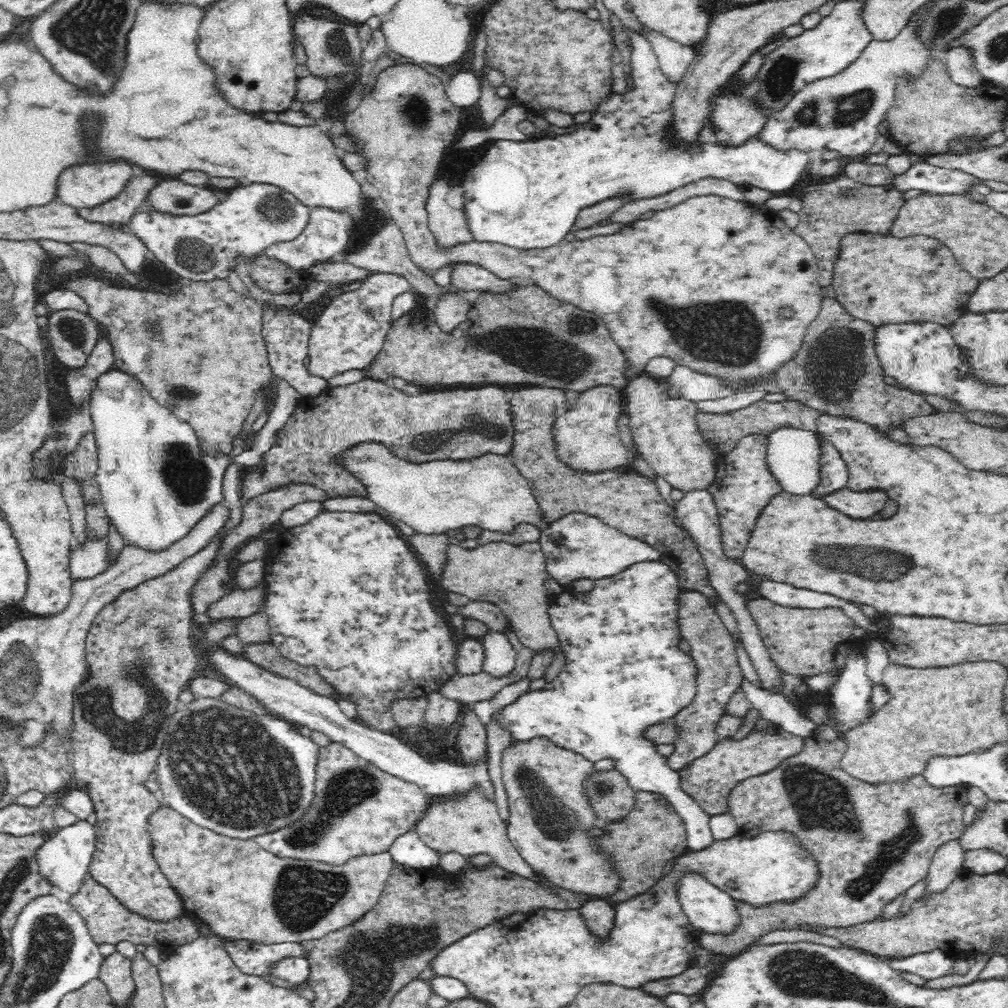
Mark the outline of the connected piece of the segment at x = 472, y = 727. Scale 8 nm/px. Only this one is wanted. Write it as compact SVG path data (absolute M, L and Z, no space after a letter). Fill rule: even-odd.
M473 712L464 714L464 722L458 732L457 744L464 761L473 761L486 747L487 731Z

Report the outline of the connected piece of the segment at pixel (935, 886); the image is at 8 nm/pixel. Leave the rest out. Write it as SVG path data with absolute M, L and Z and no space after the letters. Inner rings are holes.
M959 838L949 840L936 850L929 876L926 878L927 888L924 895L941 891L959 876L963 870L967 851Z

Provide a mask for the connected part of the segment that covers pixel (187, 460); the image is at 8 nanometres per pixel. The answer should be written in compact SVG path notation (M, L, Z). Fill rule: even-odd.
M112 368L112 370L102 374L102 376L98 378L98 382L99 386L96 388L97 392L93 395L91 401L90 414L93 420L93 432L96 438L96 445L98 445L98 470L95 473L95 479L99 486L102 508L104 508L104 513L106 513L105 518L109 520L109 526L114 528L114 532L120 536L120 540L124 540L124 546L127 548L135 548L135 550L141 550L141 552L168 552L168 550L172 548L172 544L176 544L176 542L180 542L180 540L190 535L192 530L196 527L196 524L200 523L200 520L203 520L206 516L210 515L219 504L222 506L225 502L224 486L222 486L222 484L224 484L226 468L230 468L230 466L239 466L240 468L258 466L262 461L262 455L272 446L272 436L274 436L274 432L276 432L278 428L282 428L282 424L286 422L286 418L288 418L288 416L292 414L292 410L296 408L298 400L303 397L288 383L288 381L284 379L276 380L274 383L278 391L275 399L276 402L267 413L266 422L264 426L262 426L262 430L254 434L254 437L251 439L250 449L243 450L242 453L235 456L229 456L228 454L220 456L220 451L210 451L209 455L207 455L206 447L201 446L198 436L193 428L185 422L176 420L168 410L162 410L160 404L148 400L148 398L150 398L148 397L148 393L141 388L142 385L140 385L134 377L116 370L116 368Z

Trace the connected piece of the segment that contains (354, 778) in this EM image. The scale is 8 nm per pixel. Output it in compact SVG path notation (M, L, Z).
M331 742L320 748L318 778L316 778L316 802L314 804L316 804L316 808L312 808L310 816L304 816L300 822L290 824L288 828L254 837L254 843L260 849L280 858L342 864L352 856L380 854L387 851L398 836L412 830L431 806L427 796L415 784L386 774L338 742Z

